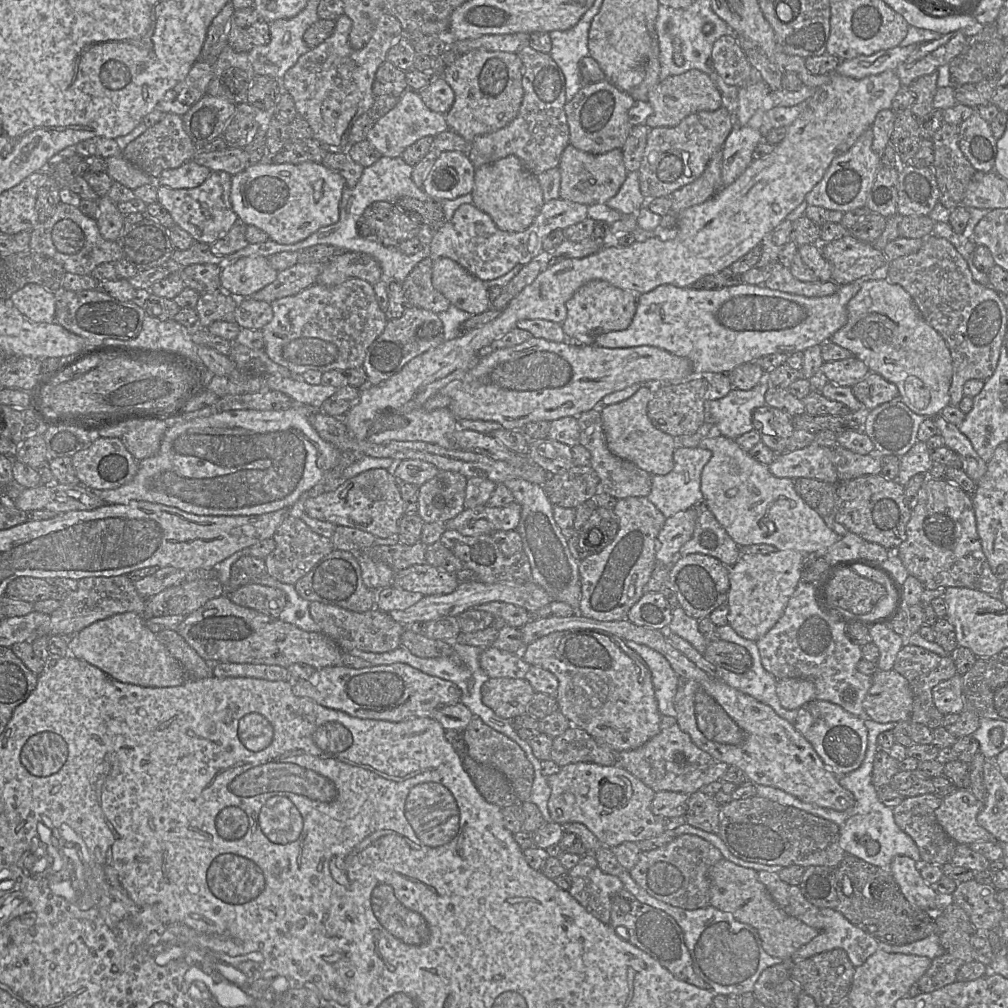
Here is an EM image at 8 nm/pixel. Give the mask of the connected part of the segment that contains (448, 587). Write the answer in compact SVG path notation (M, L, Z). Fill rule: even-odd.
M429 564L413 565L395 572L392 586L424 596L445 595L459 586L455 574Z

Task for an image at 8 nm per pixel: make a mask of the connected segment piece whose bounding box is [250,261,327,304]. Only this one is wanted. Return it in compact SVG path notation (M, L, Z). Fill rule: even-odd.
M327 261L297 263L278 273L277 278L250 298L272 303L275 300L293 296L317 282Z

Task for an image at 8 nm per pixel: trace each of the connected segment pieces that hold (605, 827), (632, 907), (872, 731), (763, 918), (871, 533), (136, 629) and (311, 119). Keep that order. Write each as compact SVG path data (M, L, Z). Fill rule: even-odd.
M571 763L546 779L550 787L548 810L551 821L559 825L583 824L601 845L613 848L624 842L640 842L666 832L667 818L652 812L656 792L618 764Z
M623 888L612 897L609 925L619 937L646 952L678 980L711 991L711 987L693 970L693 962L681 928L665 912L638 901L632 893Z
M865 718L864 725L868 732L868 743L865 758L856 770L839 777L839 784L849 790L855 797L855 804L845 811L836 811L823 808L812 803L803 802L797 797L779 788L756 785L757 796L770 799L782 805L792 806L806 811L818 817L830 820L840 828L839 845L846 855L853 855L874 866L889 869L892 860L897 856L907 856L916 863L921 864L919 849L914 840L899 828L894 820L893 808L884 805L878 797L878 789L872 783L873 762L876 753L880 749L877 744L879 734L885 731L893 731L897 722L878 723ZM874 840L880 844L879 851L875 855L869 855L866 851L865 841Z
M726 859L717 862L709 871L710 906L730 913L741 923L748 924L758 932L763 949L781 961L790 960L802 946L809 943L818 932L783 912L760 882L758 872L738 866Z
M866 475L847 481L839 481L836 489L835 519L848 532L860 536L864 541L877 543L888 551L896 549L907 538L906 527L912 509L906 502L905 486L897 480L878 475Z
M134 612L116 614L97 621L71 636L69 654L124 683L144 687L170 687L188 680L179 661L168 652L146 620Z
M342 14L335 20L333 34L314 48L300 56L283 77L283 92L292 96L298 116L304 118L313 131L313 138L330 152L346 152L350 146L349 135L354 123L373 106L376 97L373 94L373 82L379 66L387 60L392 44L403 34L403 28L393 15L382 14L375 26L372 37L362 49L355 50L349 44L351 19Z

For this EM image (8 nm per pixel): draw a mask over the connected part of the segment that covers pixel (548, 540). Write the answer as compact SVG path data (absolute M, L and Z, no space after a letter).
M514 478L504 482L512 492L514 501L521 506L520 521L516 531L520 534L523 551L528 557L532 581L542 587L552 601L569 604L579 613L581 598L581 580L579 573L580 562L575 559L553 516L553 505L549 501L542 486L521 478Z

